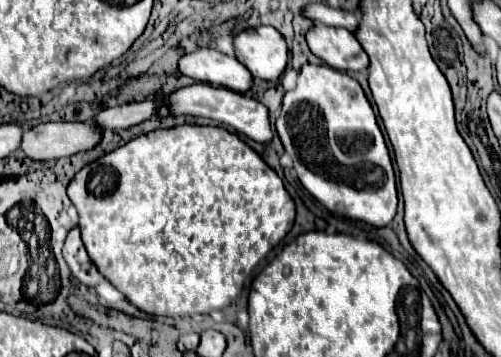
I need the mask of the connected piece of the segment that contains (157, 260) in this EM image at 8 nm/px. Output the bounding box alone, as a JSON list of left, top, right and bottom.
[68,125,296,317]

